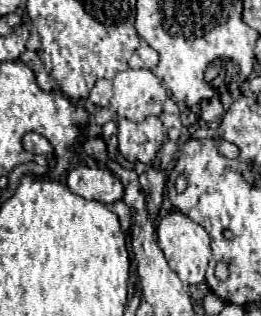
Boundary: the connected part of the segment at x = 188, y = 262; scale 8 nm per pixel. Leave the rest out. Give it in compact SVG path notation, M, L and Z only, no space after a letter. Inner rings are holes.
M171 212L165 218L161 218L157 226L157 240L161 250L165 252L171 270L177 272L183 286L195 286L205 280L205 268L211 258L211 246L209 246L209 234L203 230L203 226L189 220L181 212Z

